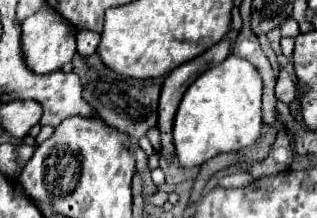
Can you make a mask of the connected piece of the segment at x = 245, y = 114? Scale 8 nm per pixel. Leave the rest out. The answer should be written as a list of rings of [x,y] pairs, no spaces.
[[[230,54],[222,64],[206,70],[184,94],[174,120],[176,158],[184,168],[202,166],[222,152],[238,152],[252,146],[262,132],[262,78],[244,58]]]

